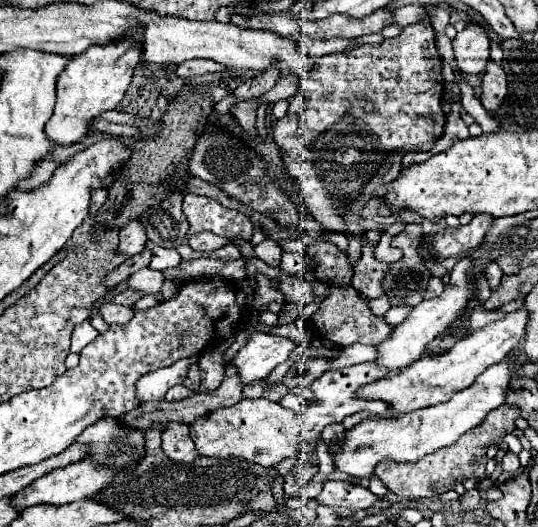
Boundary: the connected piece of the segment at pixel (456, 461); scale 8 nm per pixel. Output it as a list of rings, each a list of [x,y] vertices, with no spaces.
[[[503,405],[503,407],[491,411],[491,415],[487,415],[487,419],[481,425],[477,425],[475,429],[461,435],[455,445],[443,447],[443,449],[439,449],[435,453],[429,453],[429,455],[421,457],[415,463],[397,463],[393,459],[383,459],[375,467],[375,475],[385,483],[387,489],[391,489],[399,497],[417,499],[417,497],[441,495],[441,493],[453,489],[457,483],[463,483],[467,479],[479,479],[479,477],[485,475],[487,447],[497,437],[501,437],[505,433],[513,433],[517,417],[521,417],[521,411],[517,411],[517,407]]]

